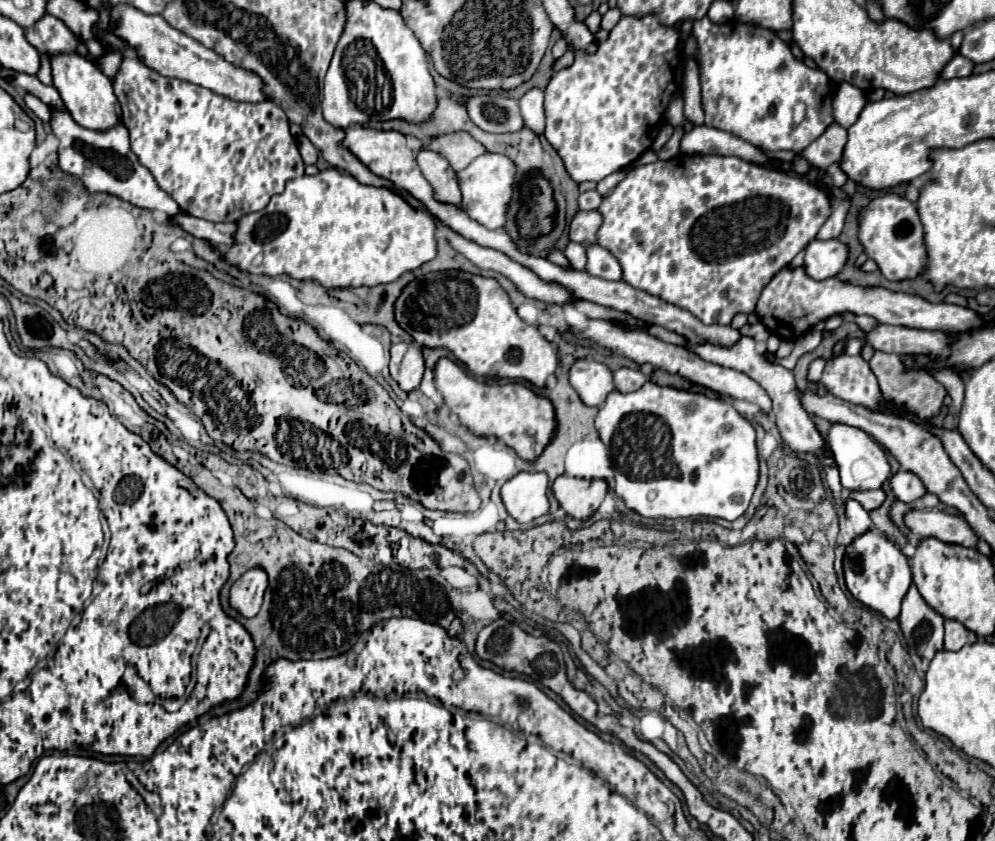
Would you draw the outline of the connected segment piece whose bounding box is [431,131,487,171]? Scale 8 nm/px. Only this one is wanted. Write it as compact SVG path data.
M457 131L457 133L449 133L449 135L441 135L431 143L431 149L439 151L441 155L447 157L449 165L455 171L465 169L475 157L487 153L487 149L473 139L467 131Z

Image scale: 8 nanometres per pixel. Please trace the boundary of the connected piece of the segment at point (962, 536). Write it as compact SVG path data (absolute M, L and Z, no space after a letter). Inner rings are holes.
M911 511L905 515L905 525L917 537L939 537L943 543L957 543L963 547L977 547L979 537L961 515L949 515L943 511Z

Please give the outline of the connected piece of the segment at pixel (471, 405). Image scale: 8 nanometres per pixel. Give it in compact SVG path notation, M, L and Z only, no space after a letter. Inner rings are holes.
M441 357L433 369L435 387L443 395L449 411L475 435L495 435L513 447L519 457L533 461L541 455L555 431L555 413L545 397L537 397L529 387L517 382L490 384L471 377L449 357Z

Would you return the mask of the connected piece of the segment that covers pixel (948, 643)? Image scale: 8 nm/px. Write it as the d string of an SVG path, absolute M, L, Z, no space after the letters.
M955 619L945 621L945 649L947 651L959 651L963 645L975 643L977 635L971 633L963 623Z

